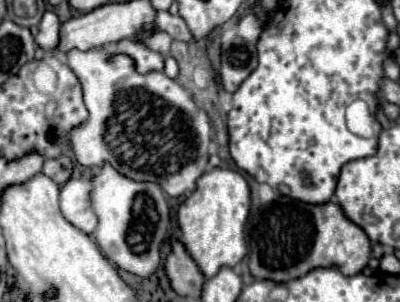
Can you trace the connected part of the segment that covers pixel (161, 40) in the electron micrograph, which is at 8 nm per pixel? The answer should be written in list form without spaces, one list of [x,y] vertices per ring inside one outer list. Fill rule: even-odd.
[[[155,30],[155,32],[145,40],[145,44],[147,44],[151,50],[157,50],[157,52],[161,52],[161,54],[169,54],[171,42],[173,42],[173,38],[171,38],[167,32],[161,32],[161,30]]]

